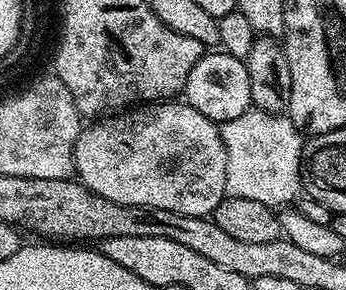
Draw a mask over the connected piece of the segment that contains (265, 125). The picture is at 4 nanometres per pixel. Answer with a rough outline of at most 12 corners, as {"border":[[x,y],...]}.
{"border":[[254,106],[222,121],[226,195],[278,209],[301,192],[304,137]]}

